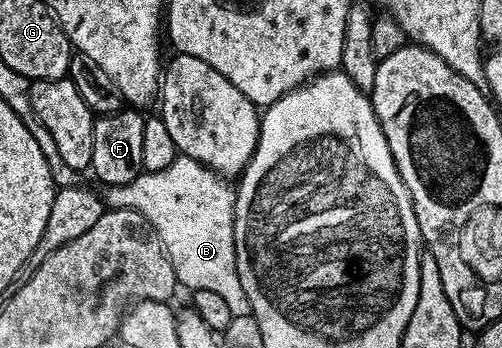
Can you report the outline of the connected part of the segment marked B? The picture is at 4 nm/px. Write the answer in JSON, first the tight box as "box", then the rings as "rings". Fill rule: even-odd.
{"box":[103,156,252,319],"rings":[[[177,156],[162,172],[144,170],[130,184],[109,186],[103,191],[109,210],[138,212],[154,228],[174,264],[176,281],[185,291],[205,290],[215,294],[230,307],[233,319],[248,318],[252,305],[238,280],[234,248],[234,208],[236,195],[228,187],[229,179],[202,165],[198,160]]]}

